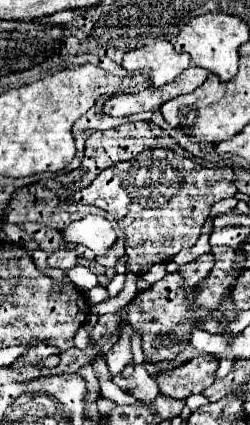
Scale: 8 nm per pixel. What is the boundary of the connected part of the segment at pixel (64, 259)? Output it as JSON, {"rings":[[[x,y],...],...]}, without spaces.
{"rings":[[[58,249],[58,251],[54,251],[54,253],[48,255],[48,263],[52,267],[60,267],[64,271],[68,271],[70,267],[74,267],[76,261],[78,261],[78,255],[76,255],[74,249]]]}

